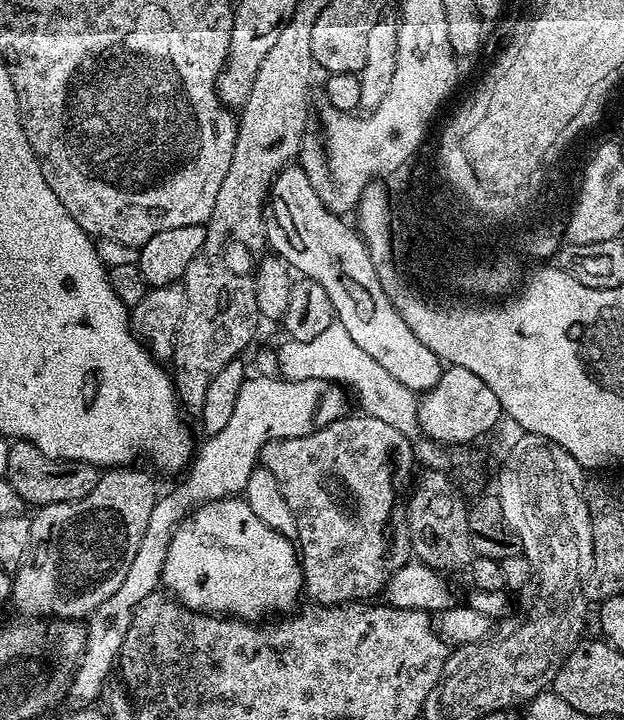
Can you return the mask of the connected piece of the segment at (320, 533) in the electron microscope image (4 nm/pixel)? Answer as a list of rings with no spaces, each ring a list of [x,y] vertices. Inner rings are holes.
[[[349,414],[343,416],[340,420],[330,422],[330,426],[305,436],[299,436],[298,438],[290,438],[288,436],[284,440],[270,440],[267,446],[260,452],[259,463],[266,470],[270,470],[270,474],[274,474],[274,478],[278,480],[278,486],[282,486],[282,498],[286,498],[286,506],[290,506],[290,510],[296,519],[295,539],[298,541],[300,566],[304,570],[303,591],[306,593],[306,596],[308,592],[309,601],[318,604],[368,602],[375,597],[372,595],[379,588],[381,591],[385,587],[386,571],[384,572],[384,559],[388,556],[388,519],[391,518],[392,507],[396,504],[396,484],[392,481],[392,455],[408,456],[411,452],[413,455],[413,445],[411,448],[408,444],[411,444],[409,437],[404,436],[398,430],[394,430],[394,426],[388,425],[387,422],[381,422],[381,420],[373,416]]]

